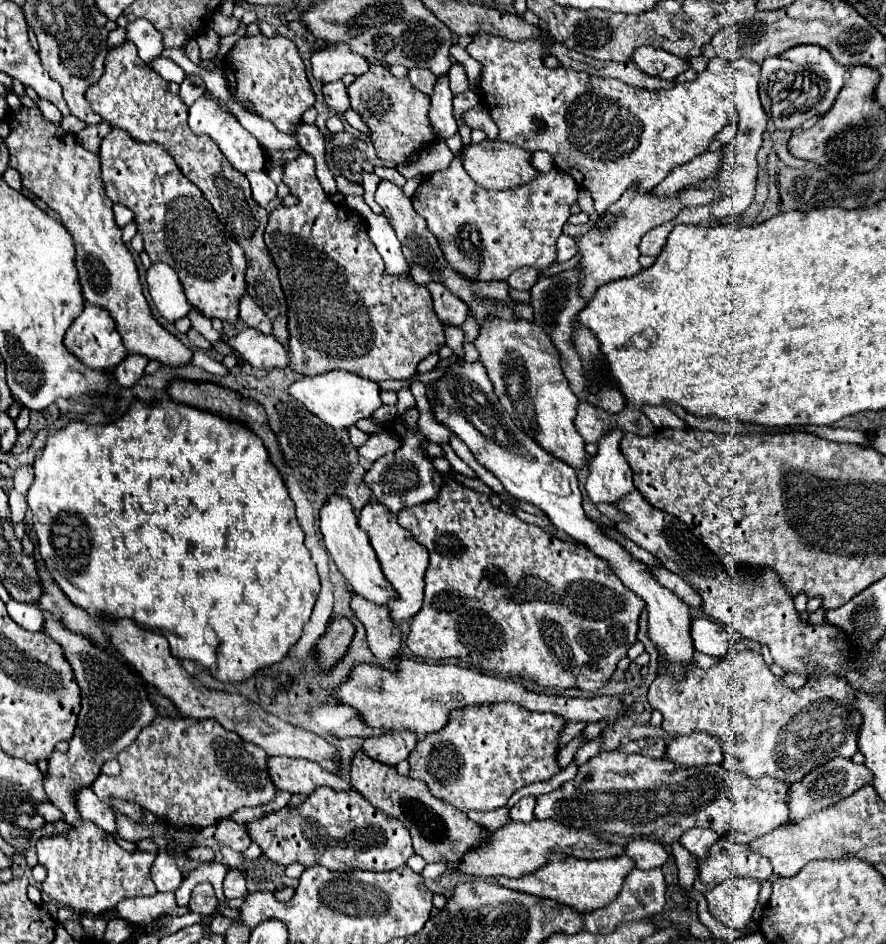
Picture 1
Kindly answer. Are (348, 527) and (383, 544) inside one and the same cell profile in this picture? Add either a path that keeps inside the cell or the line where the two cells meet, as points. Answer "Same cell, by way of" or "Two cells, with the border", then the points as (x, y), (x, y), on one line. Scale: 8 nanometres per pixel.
Two cells, with the border (358, 514), (358, 524), (368, 534), (370, 544), (380, 561), (385, 579), (396, 589), (397, 598), (389, 603), (389, 607)

